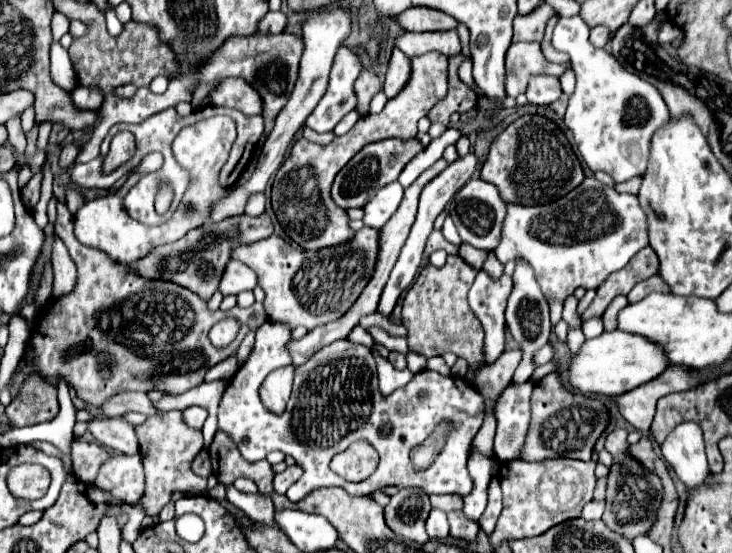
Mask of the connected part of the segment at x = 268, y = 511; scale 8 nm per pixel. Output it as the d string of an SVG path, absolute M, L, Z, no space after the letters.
M228 486L228 498L230 498L232 504L242 508L250 518L254 518L258 522L264 522L264 524L270 524L270 526L276 526L272 522L274 506L272 506L272 500L268 496L262 496L262 494L242 494L234 486Z

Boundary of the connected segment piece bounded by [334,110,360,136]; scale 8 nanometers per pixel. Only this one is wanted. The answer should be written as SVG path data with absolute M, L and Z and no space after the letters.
M352 110L352 112L348 112L338 124L336 124L336 128L334 128L334 134L336 136L342 136L342 134L346 134L354 124L356 124L356 120L360 118L360 114L356 112L356 110Z

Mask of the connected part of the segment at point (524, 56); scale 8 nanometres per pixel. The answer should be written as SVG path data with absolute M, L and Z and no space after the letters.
M516 42L508 48L506 54L506 92L510 98L516 98L518 94L526 92L528 80L532 76L548 74L560 78L566 70L570 70L570 62L566 64L552 64L544 58L540 44L536 42Z

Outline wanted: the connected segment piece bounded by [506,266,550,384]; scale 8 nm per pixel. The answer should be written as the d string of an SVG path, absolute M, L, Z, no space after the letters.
M516 266L514 272L514 290L508 298L508 308L506 308L506 324L514 336L514 340L522 346L524 350L524 358L520 362L520 366L516 368L512 382L528 382L530 374L534 372L534 364L532 364L532 354L536 350L540 350L550 336L550 314L548 314L548 302L544 302L544 294L540 294L540 286L536 286L536 278L532 278L532 270L528 270L528 266Z

